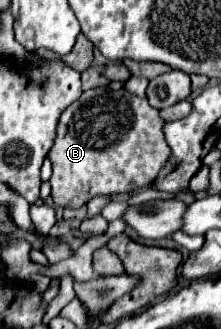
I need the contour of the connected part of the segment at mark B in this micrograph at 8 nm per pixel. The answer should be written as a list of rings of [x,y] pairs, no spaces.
[[[95,88],[83,92],[83,96],[77,102],[73,102],[59,118],[55,146],[49,152],[49,158],[53,162],[53,176],[51,176],[53,202],[61,208],[81,208],[97,194],[135,192],[151,184],[171,158],[171,148],[165,140],[163,126],[165,120],[159,116],[159,110],[149,106],[147,98],[133,96],[127,90],[113,92]]]

